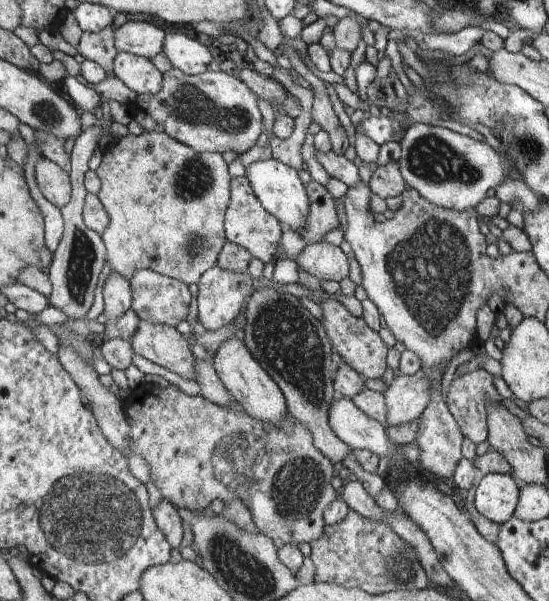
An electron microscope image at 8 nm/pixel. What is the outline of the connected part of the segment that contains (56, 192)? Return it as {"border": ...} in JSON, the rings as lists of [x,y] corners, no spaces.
{"border":[[[40,157],[34,169],[43,196],[59,208],[67,205],[72,196],[71,175],[47,157]]]}

